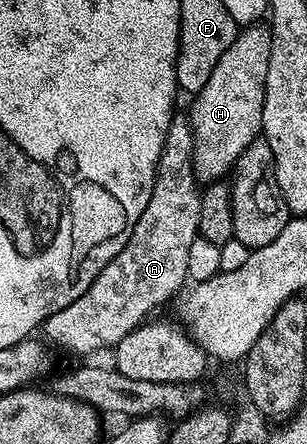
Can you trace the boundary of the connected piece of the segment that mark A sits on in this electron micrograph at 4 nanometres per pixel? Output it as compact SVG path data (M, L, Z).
M174 115L170 128L166 132L166 140L159 155L158 170L154 180L153 194L149 205L145 206L129 241L122 247L121 253L110 260L98 274L97 278L77 298L76 302L65 306L46 320L42 327L44 339L75 354L89 354L103 348L113 348L119 344L125 334L132 332L148 317L149 312L171 299L184 287L184 280L189 270L193 244L198 239L200 224L200 202L202 195L192 162L192 150L195 138L192 134L190 119Z

